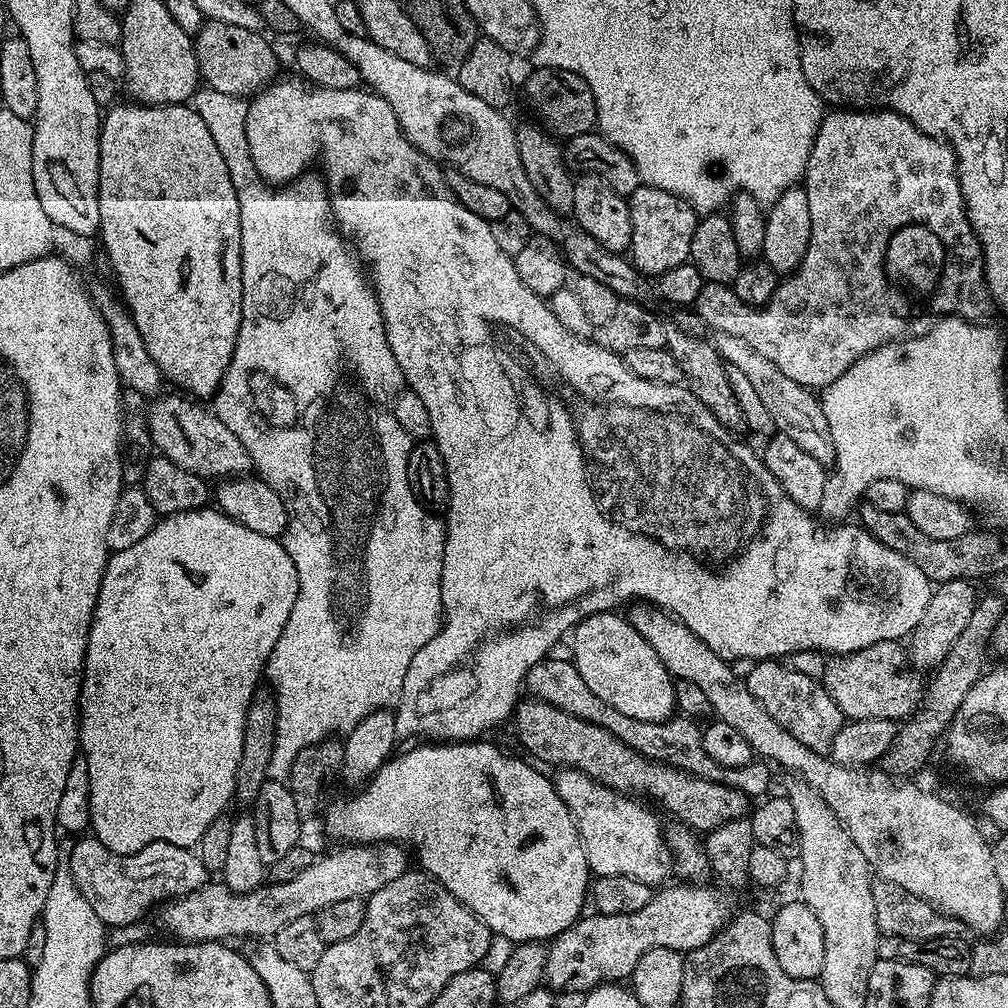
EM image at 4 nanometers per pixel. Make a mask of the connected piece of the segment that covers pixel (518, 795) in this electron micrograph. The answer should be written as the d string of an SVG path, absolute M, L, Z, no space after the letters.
M487 739L462 740L459 742L420 742L417 748L409 750L405 756L393 755L380 769L372 775L371 780L353 794L349 800L336 800L332 805L325 807L324 828L333 836L336 842L351 842L352 844L383 844L385 842L399 842L405 846L413 844L420 855L419 867L432 876L458 902L462 902L472 911L493 933L504 936L513 942L548 942L558 933L564 932L581 919L586 908L586 897L590 892L590 869L586 862L584 843L580 841L580 835L576 829L570 810L562 802L562 798L556 793L556 785L548 780L536 768L527 764L527 759L519 760L516 756L507 756L500 748L487 744Z

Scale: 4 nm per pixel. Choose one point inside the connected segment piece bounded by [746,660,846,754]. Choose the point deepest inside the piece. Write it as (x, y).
(799, 703)

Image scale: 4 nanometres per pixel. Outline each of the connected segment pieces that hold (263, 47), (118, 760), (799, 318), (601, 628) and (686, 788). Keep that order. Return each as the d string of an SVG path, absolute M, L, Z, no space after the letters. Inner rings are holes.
M208 20L201 24L200 31L194 37L201 81L222 94L241 98L259 92L277 75L276 52L262 37L260 32L242 30L242 26L230 26L230 22Z
M212 506L157 519L142 542L134 542L134 546L109 555L88 631L84 674L80 677L78 748L88 763L91 835L114 854L134 854L156 842L195 849L202 834L206 834L206 826L210 826L214 818L225 815L227 808L224 807L233 803L236 795L236 775L242 758L242 734L248 707L261 683L270 654L286 626L286 618L290 618L290 610L294 610L294 598L298 598L298 570L294 570L294 562L283 543L274 536L254 534L254 530L234 522L225 512ZM106 604L136 604L136 612L129 616L107 616L104 613Z
M887 110L829 111L823 122L820 123L820 129L814 138L814 146L810 150L810 158L804 171L802 187L806 190L806 198L810 202L810 226L812 227L802 263L796 267L795 272L785 275L782 282L777 283L772 297L762 306L742 302L742 298L735 296L731 287L727 284L705 283L702 294L698 294L694 305L694 311L700 316L705 329L713 328L713 333L716 334L734 334L734 338L740 338L742 342L746 342L754 350L758 350L758 354L762 354L762 358L770 358L770 362L774 362L774 366L778 366L778 370L782 370L782 374L786 374L786 378L794 378L794 382L798 382L804 388L813 390L827 388L855 360L863 360L864 355L872 352L873 349L880 348L883 344L900 342L905 338L917 335L916 322L914 324L904 322L900 316L896 316L896 314L904 314L908 310L906 306L902 306L902 294L894 292L894 290L888 292L886 286L884 286L882 274L880 274L880 260L882 260L884 242L886 242L890 230L894 230L898 224L914 224L912 232L922 230L922 232L928 234L928 238L934 238L936 244L940 246L940 254L936 254L936 256L940 256L940 298L938 298L938 310L932 312L933 317L961 316L964 320L980 322L987 317L984 315L991 308L994 308L994 301L988 291L988 283L984 281L984 252L974 234L972 223L968 220L968 211L964 208L964 199L960 189L960 172L956 169L956 156L953 154L950 145L939 140L936 136L918 130L918 126L914 126L914 122L910 122L904 116L899 116L896 112Z
M615 611L595 612L593 616L575 621L570 659L582 676L582 682L586 682L586 686L590 686L590 690L594 690L602 702L614 706L618 714L626 714L626 718L638 718L651 724L673 719L676 712L676 686L672 673L658 658L658 654L654 654L654 646L650 646L650 642L646 642L646 638L634 630L631 619L624 617L623 620L616 615Z
M535 698L521 699L514 709L515 720L516 736L521 746L529 752L529 757L537 756L560 768L577 768L597 784L623 792L626 796L649 796L653 805L661 804L676 819L673 821L691 828L697 834L713 832L726 822L743 820L749 815L750 800L742 790L719 784L717 780L704 780L691 772L652 760L626 746L617 736L610 734L610 730L566 714L546 702Z

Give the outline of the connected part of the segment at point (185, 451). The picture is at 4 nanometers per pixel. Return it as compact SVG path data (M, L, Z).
M184 394L164 395L157 395L147 409L148 433L152 435L153 449L159 455L190 474L204 477L208 482L217 478L235 478L253 471L254 465L248 457L246 446L238 442L236 435L216 417L215 411L208 409L207 412L200 405L203 403Z

